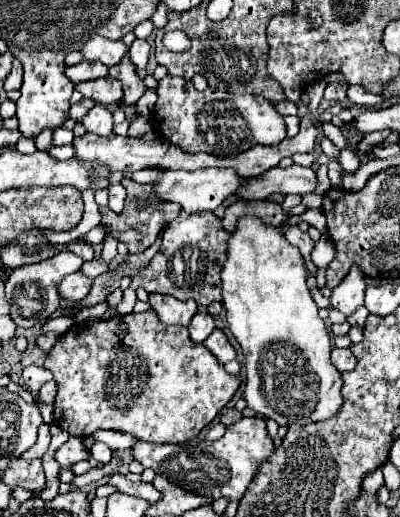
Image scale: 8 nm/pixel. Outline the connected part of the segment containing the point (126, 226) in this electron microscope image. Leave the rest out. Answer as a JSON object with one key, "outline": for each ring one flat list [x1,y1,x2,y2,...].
{"outline":[[123,179,121,183,127,191,125,209,121,213,113,213,109,207,99,207,99,211,101,211,99,225,103,225,107,229,107,233,113,235,117,241,125,243,129,247,129,253,143,253,147,247,151,247,155,243,155,239,163,231,163,227,179,215,181,205,169,203,169,201,153,201,153,205,145,205,145,209,137,209,137,205,133,205,133,201,137,201,137,197,141,197,141,193,149,193,149,185,139,185,133,179]]}

